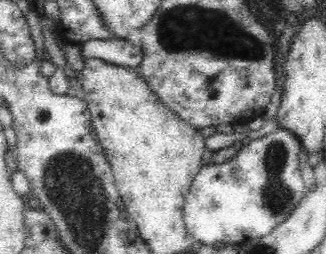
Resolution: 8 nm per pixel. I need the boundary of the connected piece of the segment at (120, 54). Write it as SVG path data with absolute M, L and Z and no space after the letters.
M89 40L79 44L81 59L101 59L109 64L137 68L143 60L143 50L135 48L128 40Z

